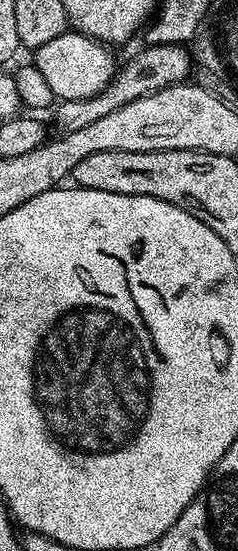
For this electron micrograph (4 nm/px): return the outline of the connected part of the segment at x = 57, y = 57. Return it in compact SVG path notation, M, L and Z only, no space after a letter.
M68 31L45 43L45 47L34 50L33 64L37 71L41 71L41 76L47 80L59 101L89 99L101 92L115 75L117 60L111 53L114 52L95 38L78 31Z

